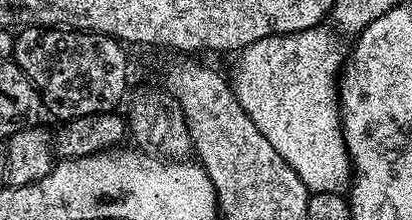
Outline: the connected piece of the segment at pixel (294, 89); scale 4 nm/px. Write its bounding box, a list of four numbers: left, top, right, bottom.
[231,28,351,193]

